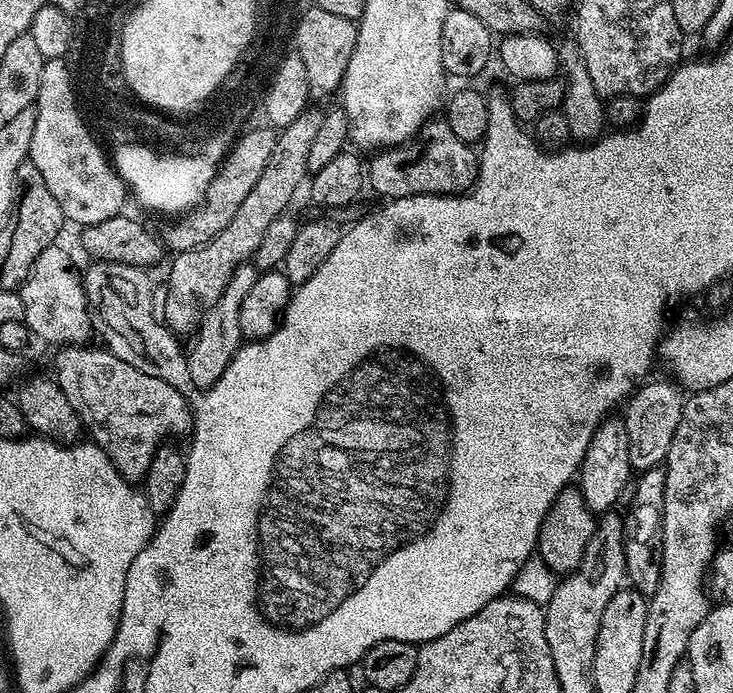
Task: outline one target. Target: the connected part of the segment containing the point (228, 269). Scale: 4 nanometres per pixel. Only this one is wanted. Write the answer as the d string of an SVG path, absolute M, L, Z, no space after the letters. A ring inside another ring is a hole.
M315 107L305 108L298 118L294 118L294 122L290 122L290 126L276 132L274 150L270 153L270 162L266 162L266 170L262 170L258 182L254 182L254 190L250 190L242 206L238 206L226 230L218 230L218 234L214 234L214 238L202 246L175 253L171 257L173 260L168 268L168 289L164 292L162 316L169 331L177 337L184 338L187 332L188 335L195 333L210 306L214 306L214 302L218 302L222 296L222 290L226 288L226 282L234 270L239 264L249 263L255 257L270 222L289 211L288 203L295 198L299 188L301 191L309 175L306 154L310 154L310 146L324 117L324 112Z

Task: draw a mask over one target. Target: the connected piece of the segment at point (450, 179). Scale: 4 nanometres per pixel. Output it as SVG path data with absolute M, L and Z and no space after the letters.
M444 118L427 120L411 140L373 156L366 164L366 184L385 201L407 196L459 196L476 183L480 169L477 149L458 138Z

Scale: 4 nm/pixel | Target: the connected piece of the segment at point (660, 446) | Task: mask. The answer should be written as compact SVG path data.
M650 380L642 384L629 397L622 412L622 419L630 439L630 462L635 471L659 467L667 455L674 431L681 420L681 410L686 399L683 389L675 381Z

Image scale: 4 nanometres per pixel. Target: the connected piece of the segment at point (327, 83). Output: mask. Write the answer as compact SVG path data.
M309 6L296 24L296 48L294 55L302 58L306 66L308 95L313 101L335 93L344 82L346 66L350 66L350 54L354 54L356 24L346 18L337 18L315 6Z

